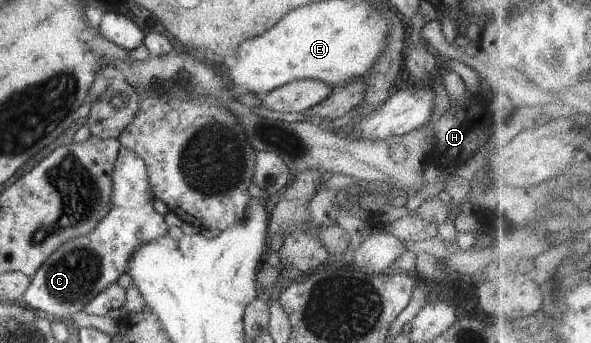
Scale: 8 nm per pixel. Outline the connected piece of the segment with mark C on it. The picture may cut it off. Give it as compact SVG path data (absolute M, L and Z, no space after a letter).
M121 146L113 170L112 206L108 216L86 236L65 242L52 253L31 278L21 303L55 316L56 320L70 315L80 317L86 304L127 272L128 261L138 246L169 232L166 220L153 207L155 199L145 162L133 150Z

